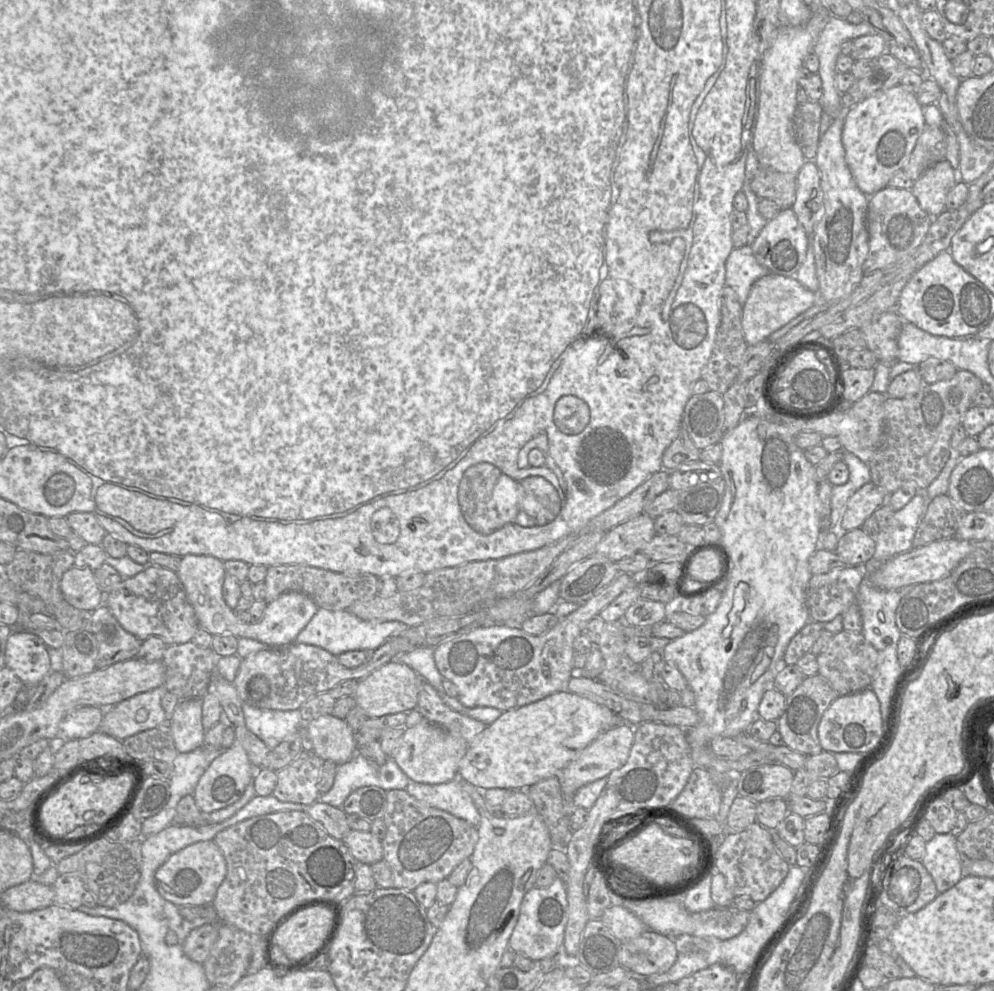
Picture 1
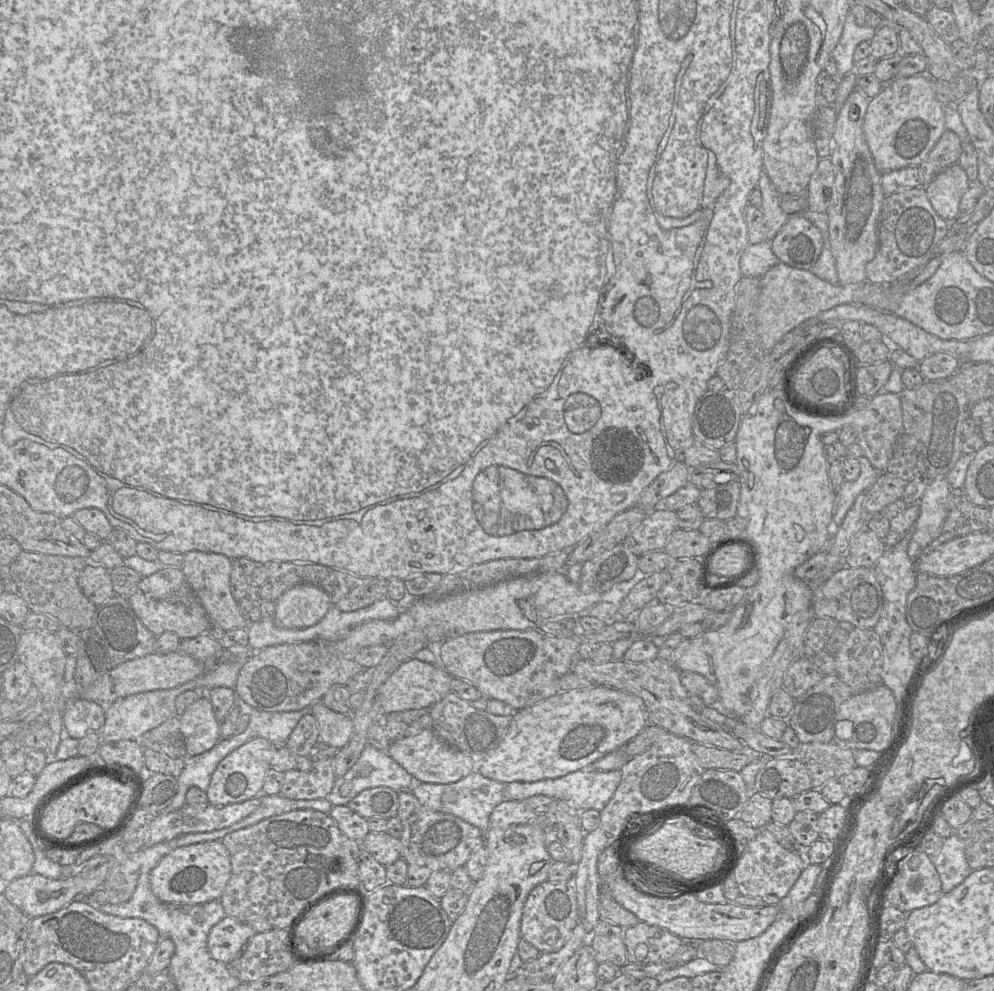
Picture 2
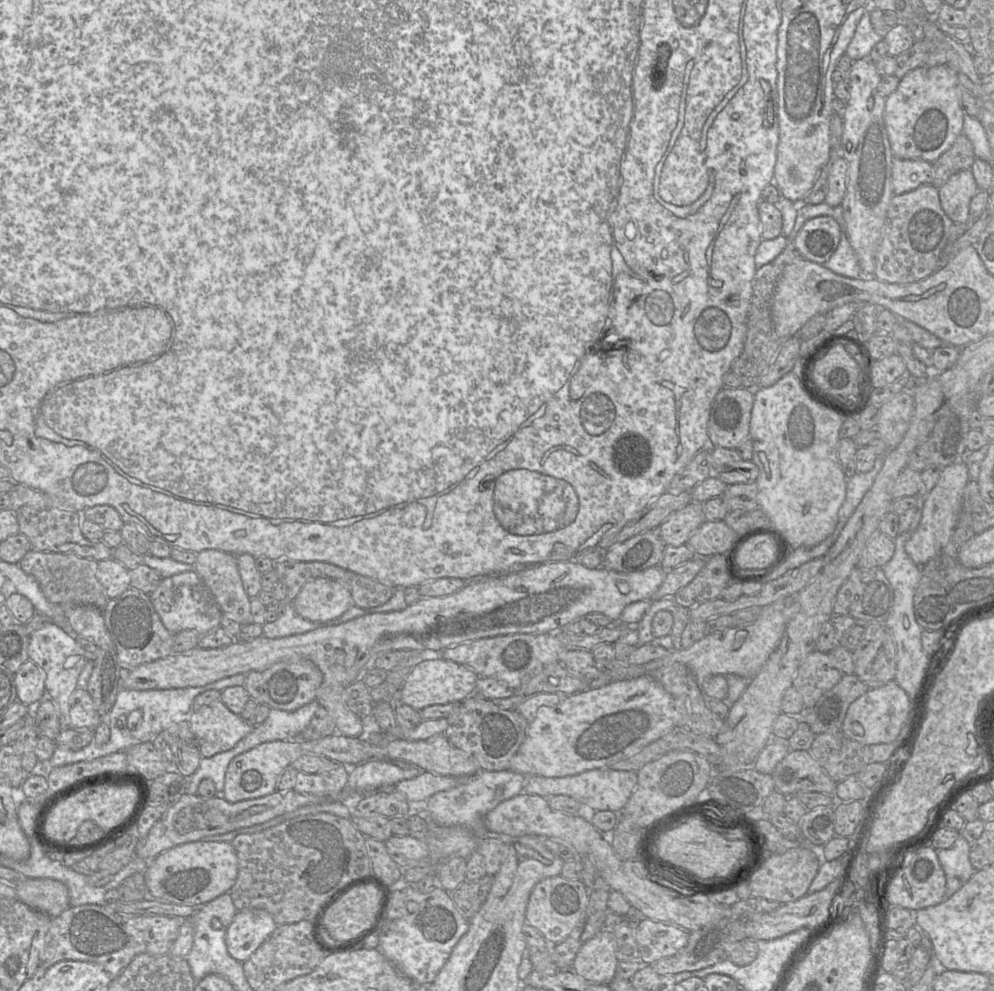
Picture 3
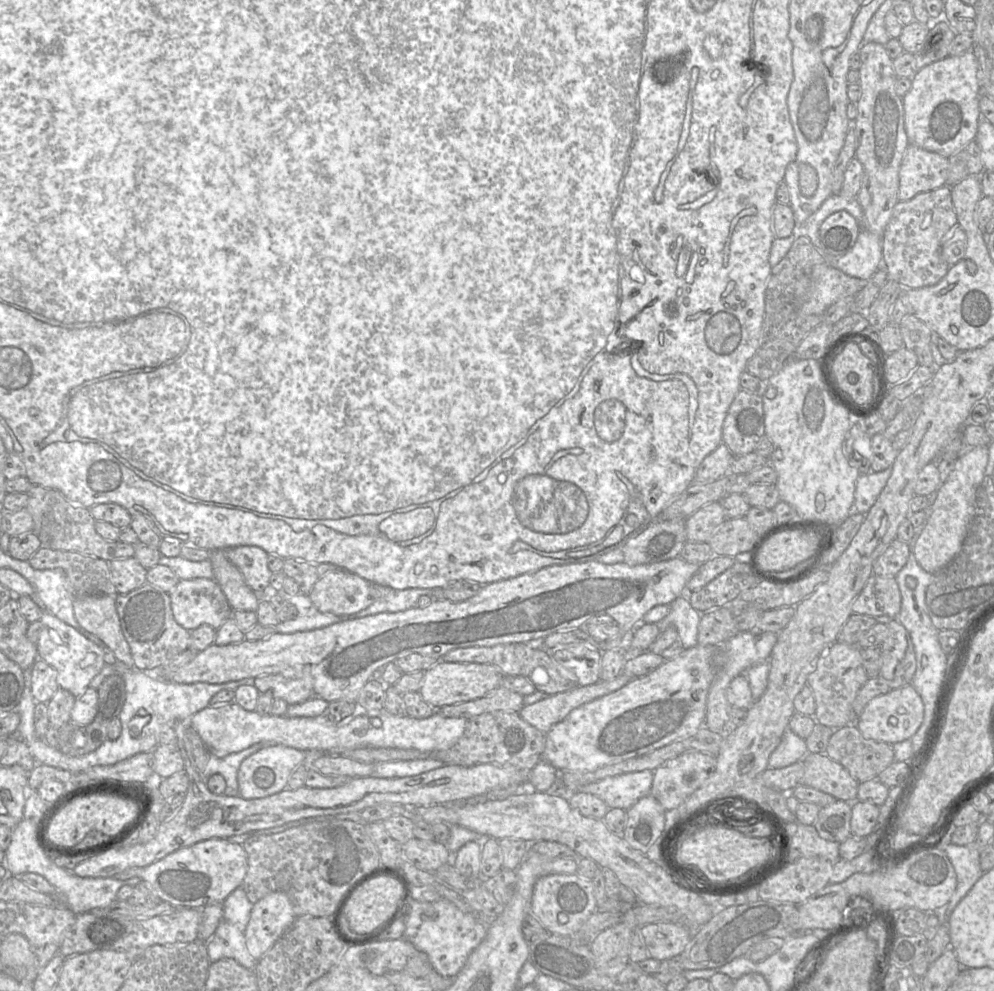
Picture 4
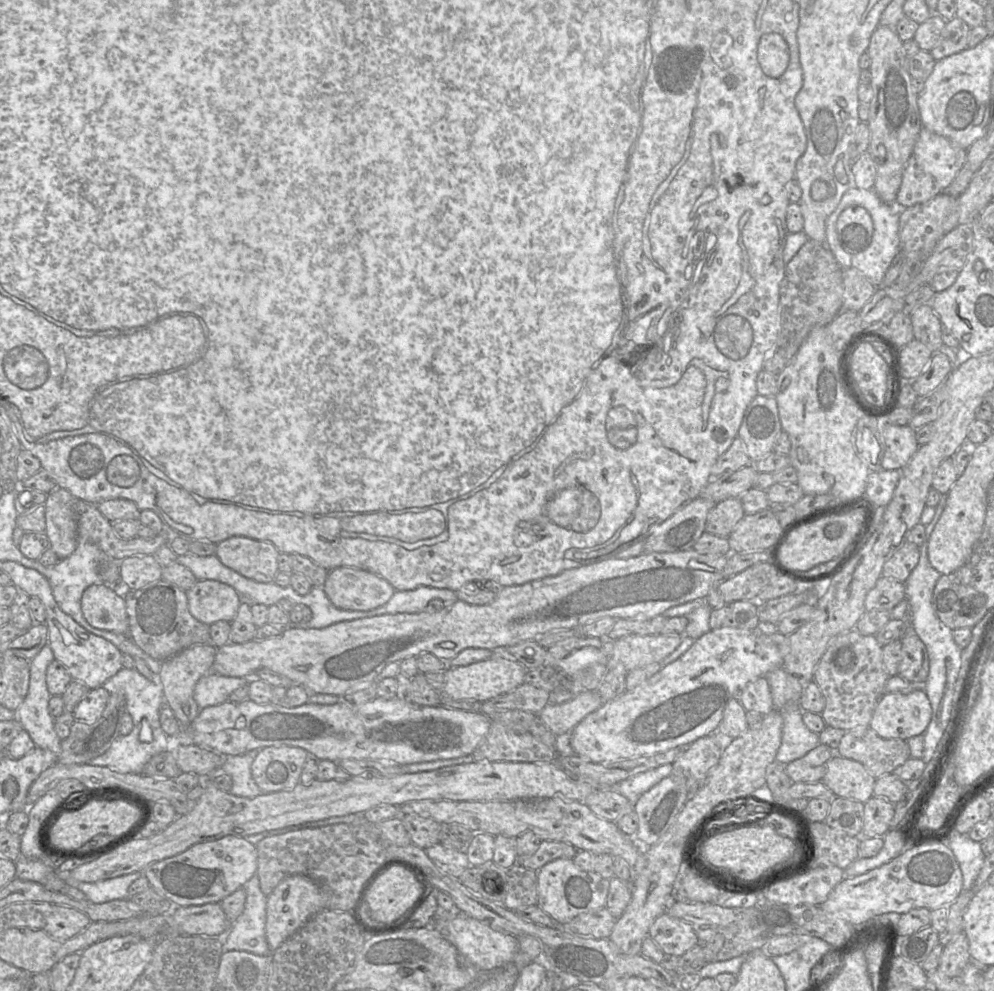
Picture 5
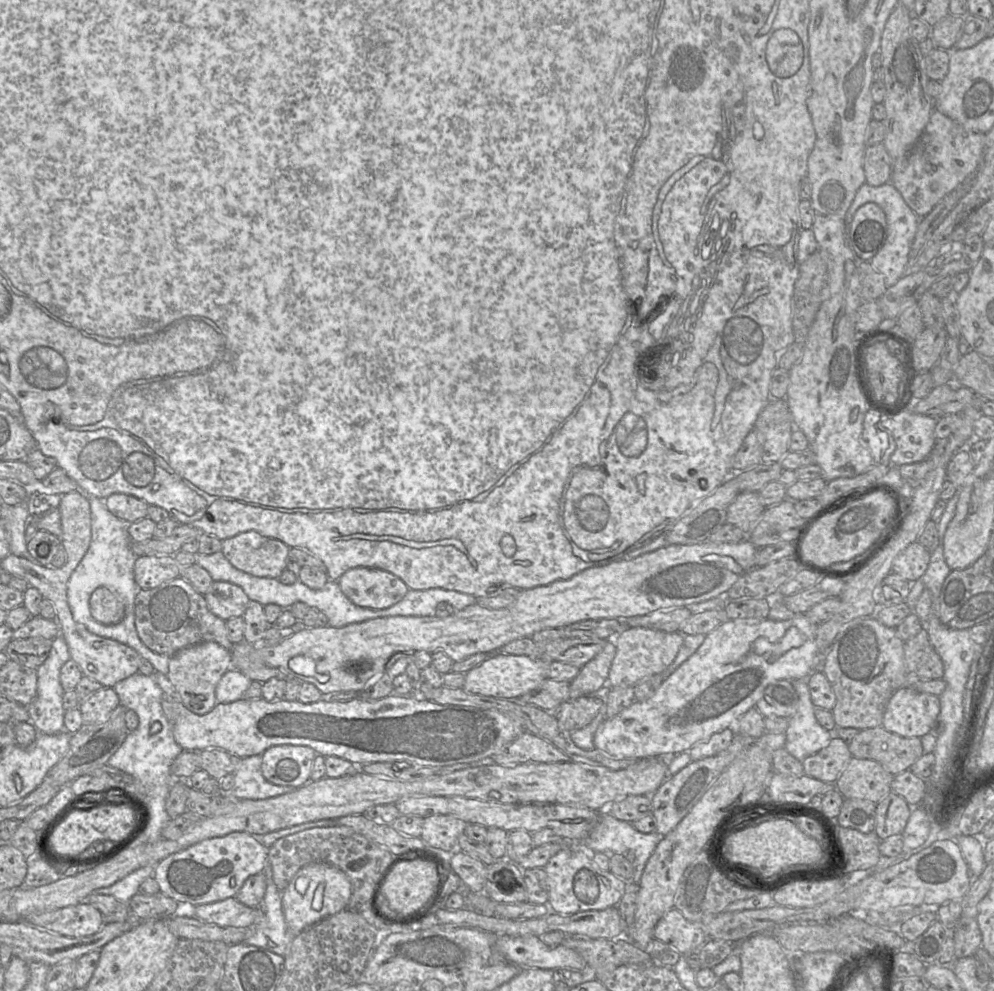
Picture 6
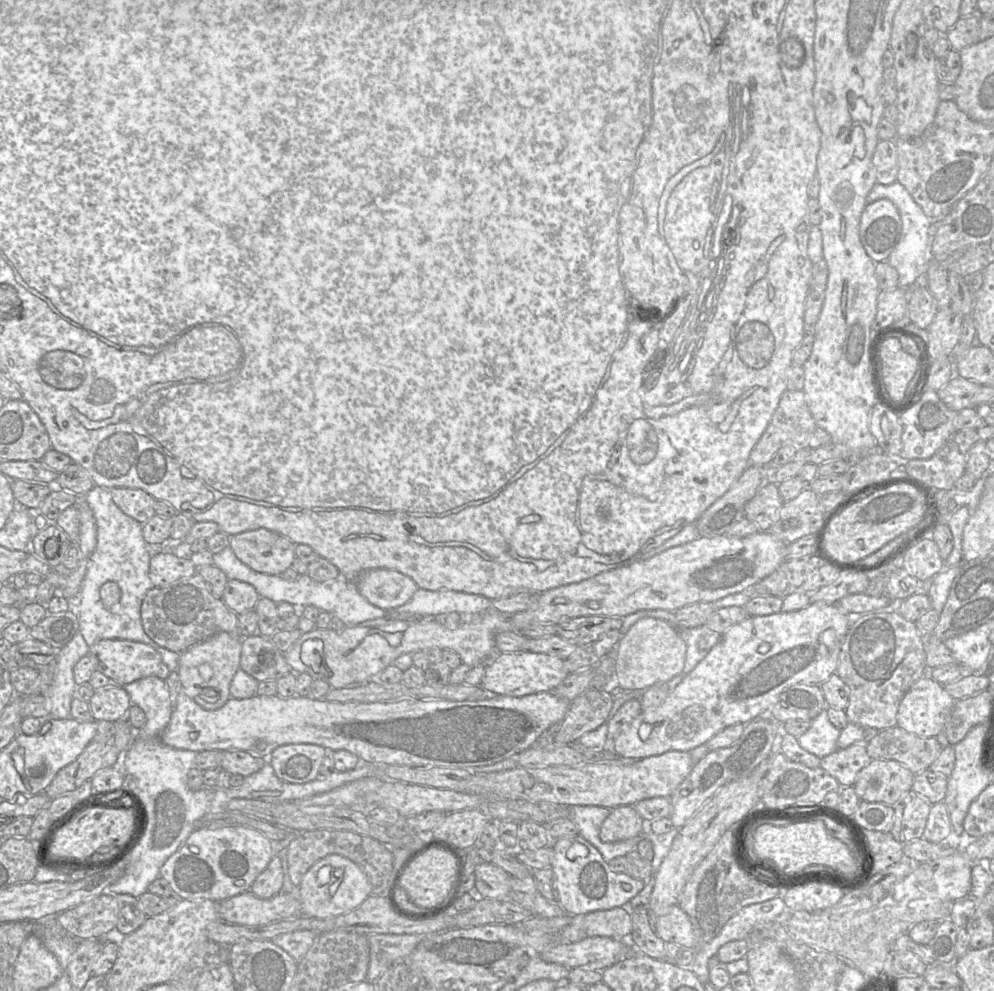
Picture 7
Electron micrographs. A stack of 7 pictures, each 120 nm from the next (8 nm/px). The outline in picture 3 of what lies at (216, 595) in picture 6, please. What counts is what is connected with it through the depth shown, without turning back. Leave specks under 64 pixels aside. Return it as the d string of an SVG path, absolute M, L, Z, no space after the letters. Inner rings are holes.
M195 571L163 578L158 587L148 595L162 623L173 634L194 630L200 635L205 635L220 627L223 612L210 589Z

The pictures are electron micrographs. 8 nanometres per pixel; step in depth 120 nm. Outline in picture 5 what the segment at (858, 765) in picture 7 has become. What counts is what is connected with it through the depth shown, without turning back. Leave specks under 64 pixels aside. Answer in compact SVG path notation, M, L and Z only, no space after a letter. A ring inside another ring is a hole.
M819 744L803 757L785 765L785 771L794 783L820 782L827 769L827 762L836 754L836 750Z

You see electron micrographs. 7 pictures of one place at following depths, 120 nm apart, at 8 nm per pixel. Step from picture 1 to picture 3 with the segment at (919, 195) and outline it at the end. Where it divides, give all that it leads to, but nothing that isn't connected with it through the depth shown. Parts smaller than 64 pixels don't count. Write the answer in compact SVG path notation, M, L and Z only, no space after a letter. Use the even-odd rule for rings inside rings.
M960 170L938 188L941 207L953 222L965 222L970 217L970 201L978 190L971 170Z

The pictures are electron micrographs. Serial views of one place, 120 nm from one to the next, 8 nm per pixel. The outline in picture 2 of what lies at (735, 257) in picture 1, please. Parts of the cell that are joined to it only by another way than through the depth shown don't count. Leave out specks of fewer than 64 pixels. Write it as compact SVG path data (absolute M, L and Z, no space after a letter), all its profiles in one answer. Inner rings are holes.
M770 241L749 244L741 255L739 266L743 277L761 278L779 262L772 251Z

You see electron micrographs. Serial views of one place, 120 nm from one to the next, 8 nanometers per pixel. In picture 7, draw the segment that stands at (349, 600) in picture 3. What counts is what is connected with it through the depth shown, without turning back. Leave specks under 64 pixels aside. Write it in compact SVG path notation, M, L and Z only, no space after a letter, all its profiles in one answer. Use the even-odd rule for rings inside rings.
M390 569L364 571L354 582L365 599L386 611L406 604L419 589L412 578Z

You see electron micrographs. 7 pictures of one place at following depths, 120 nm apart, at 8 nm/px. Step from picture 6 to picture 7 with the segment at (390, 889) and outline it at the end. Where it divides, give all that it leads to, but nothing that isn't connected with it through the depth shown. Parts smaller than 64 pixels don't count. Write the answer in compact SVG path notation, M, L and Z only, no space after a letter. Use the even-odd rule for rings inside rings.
M431 848L404 866L396 880L396 887L407 904L417 908L429 908L447 898L455 876L455 857L442 849Z

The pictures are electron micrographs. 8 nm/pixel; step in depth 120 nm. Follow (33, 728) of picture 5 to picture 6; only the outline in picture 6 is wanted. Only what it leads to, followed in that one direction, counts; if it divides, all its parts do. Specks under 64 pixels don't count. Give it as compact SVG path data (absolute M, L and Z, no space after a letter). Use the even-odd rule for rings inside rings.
M54 638L49 656L37 668L37 694L26 706L29 719L39 733L54 735L64 731L62 698L64 689L60 682L60 670L70 660L69 648L64 638Z

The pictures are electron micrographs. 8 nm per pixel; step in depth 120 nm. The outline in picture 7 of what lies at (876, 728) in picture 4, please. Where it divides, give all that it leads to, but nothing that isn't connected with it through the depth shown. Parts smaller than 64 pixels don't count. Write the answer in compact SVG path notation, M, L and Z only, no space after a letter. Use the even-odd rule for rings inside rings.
M924 675L905 693L897 711L897 726L921 737L942 738L956 700L944 686Z

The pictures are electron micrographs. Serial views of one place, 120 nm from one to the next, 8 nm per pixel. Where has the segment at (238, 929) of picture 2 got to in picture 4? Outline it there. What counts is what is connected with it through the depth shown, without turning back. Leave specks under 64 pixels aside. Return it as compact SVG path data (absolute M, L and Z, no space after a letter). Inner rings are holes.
M271 892L253 905L245 930L250 955L259 960L297 919L293 905L284 892Z

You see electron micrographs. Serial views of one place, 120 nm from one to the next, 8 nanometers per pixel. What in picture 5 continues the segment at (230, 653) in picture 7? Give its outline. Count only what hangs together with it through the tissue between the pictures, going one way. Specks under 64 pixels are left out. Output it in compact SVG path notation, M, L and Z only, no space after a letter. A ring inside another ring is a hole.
M197 644L162 662L158 676L162 685L164 702L171 708L181 727L188 727L201 710L194 699L194 688L202 677L212 671L216 651L217 647L210 644Z

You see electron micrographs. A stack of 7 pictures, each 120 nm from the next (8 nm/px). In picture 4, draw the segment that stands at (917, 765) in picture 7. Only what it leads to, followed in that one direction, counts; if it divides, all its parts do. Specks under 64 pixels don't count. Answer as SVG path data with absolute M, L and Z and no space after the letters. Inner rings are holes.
M848 724L834 730L825 754L841 764L858 783L875 779L895 761L892 745L863 737L855 724Z

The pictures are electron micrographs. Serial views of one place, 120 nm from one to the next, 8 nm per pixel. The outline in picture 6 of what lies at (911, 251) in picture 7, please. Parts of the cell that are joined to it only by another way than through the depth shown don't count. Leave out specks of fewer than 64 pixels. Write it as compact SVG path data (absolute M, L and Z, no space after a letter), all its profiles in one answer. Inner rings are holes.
M866 183L857 190L855 197L847 210L845 216L846 228L850 224L857 209L869 202L877 204L886 217L887 231L886 239L880 250L869 260L871 266L884 275L887 287L897 283L897 281L911 268L909 252L914 240L920 217L907 205L900 192L891 183L880 186L871 186Z

